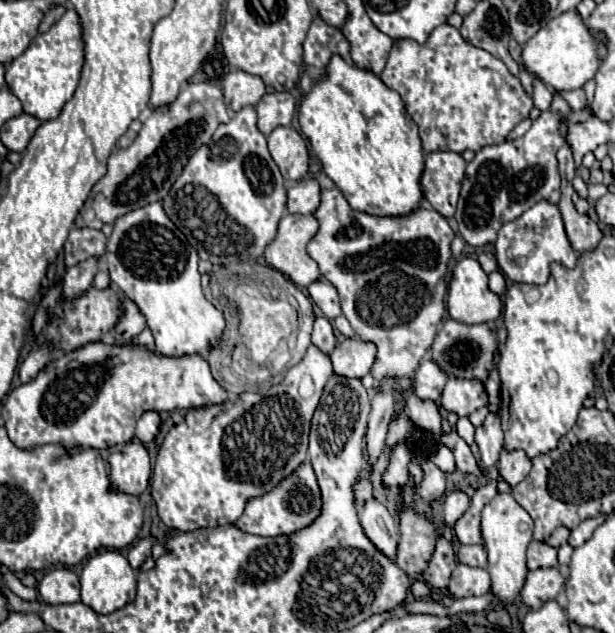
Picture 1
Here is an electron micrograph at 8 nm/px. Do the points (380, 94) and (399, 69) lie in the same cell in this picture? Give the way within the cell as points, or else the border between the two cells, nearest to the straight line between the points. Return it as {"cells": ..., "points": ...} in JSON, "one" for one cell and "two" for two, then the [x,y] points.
{"cells":"two","points":[[380,75],[381,80],[391,90],[395,90],[399,94],[408,115],[418,126],[421,148],[424,151],[424,155]]}

